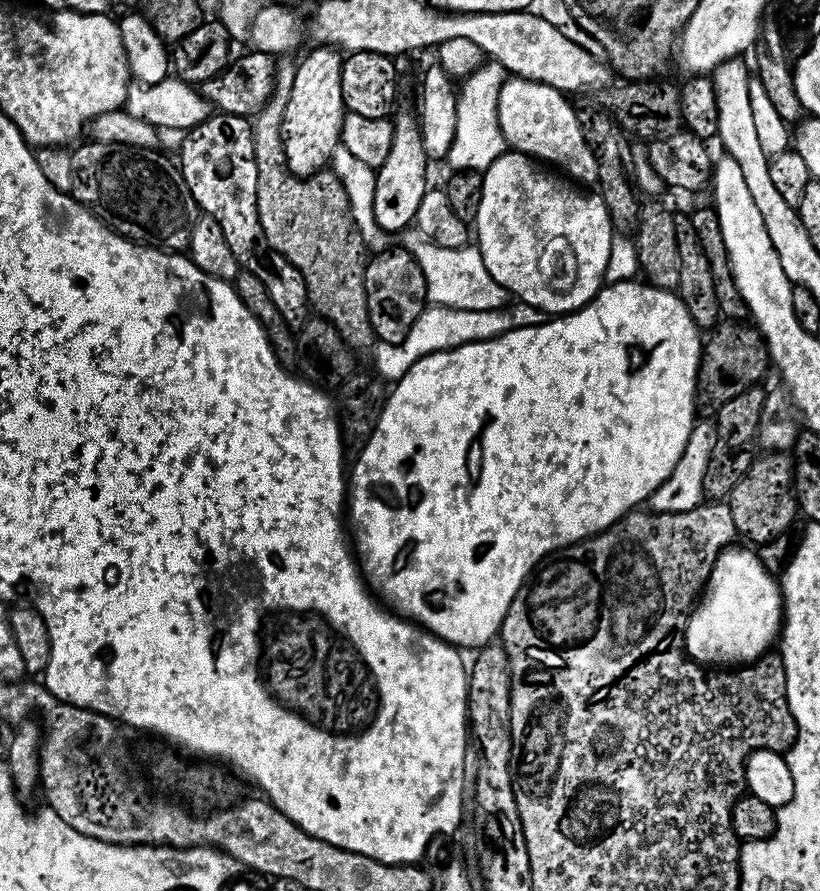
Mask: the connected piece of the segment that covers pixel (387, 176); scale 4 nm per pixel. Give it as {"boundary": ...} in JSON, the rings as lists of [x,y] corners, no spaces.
{"boundary":[[[398,116],[394,120],[394,142],[390,146],[390,158],[386,158],[384,165],[375,173],[376,189],[372,192],[372,216],[378,227],[400,234],[415,221],[418,214],[418,206],[429,187],[430,161],[424,152],[417,117]]]}

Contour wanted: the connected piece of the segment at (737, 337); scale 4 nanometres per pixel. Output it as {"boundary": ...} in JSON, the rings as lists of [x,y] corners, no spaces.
{"boundary":[[[725,319],[711,329],[710,335],[700,353],[700,369],[696,371],[696,403],[708,414],[715,414],[730,398],[759,385],[770,361],[764,335],[751,323]]]}

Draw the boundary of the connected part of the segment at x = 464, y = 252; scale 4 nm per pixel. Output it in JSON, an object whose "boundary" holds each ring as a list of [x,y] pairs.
{"boundary":[[[415,231],[403,233],[403,243],[412,257],[422,266],[426,278],[428,304],[442,308],[457,308],[458,310],[490,310],[503,309],[504,303],[510,299],[507,288],[503,288],[486,270],[486,262],[482,262],[479,247],[465,246],[463,248],[447,248],[433,244],[431,240],[421,238]]]}

